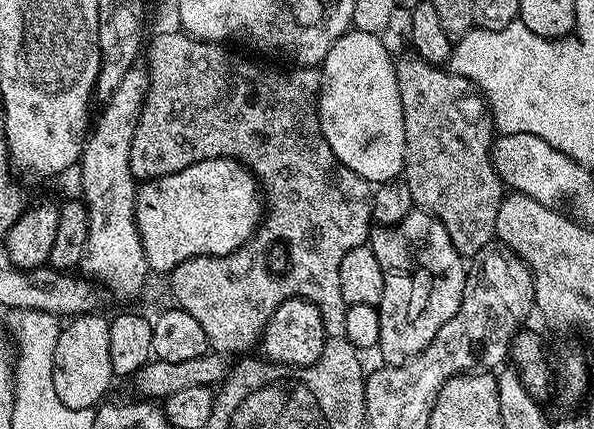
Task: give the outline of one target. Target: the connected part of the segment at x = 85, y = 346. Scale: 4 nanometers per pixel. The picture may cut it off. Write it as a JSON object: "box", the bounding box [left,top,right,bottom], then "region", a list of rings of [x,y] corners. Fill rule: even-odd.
{"box":[50,311,115,409],"region":[[[91,311],[68,320],[68,325],[59,329],[57,347],[50,350],[54,390],[65,407],[95,409],[106,398],[103,396],[115,377],[111,362],[111,322],[96,313]]]}

